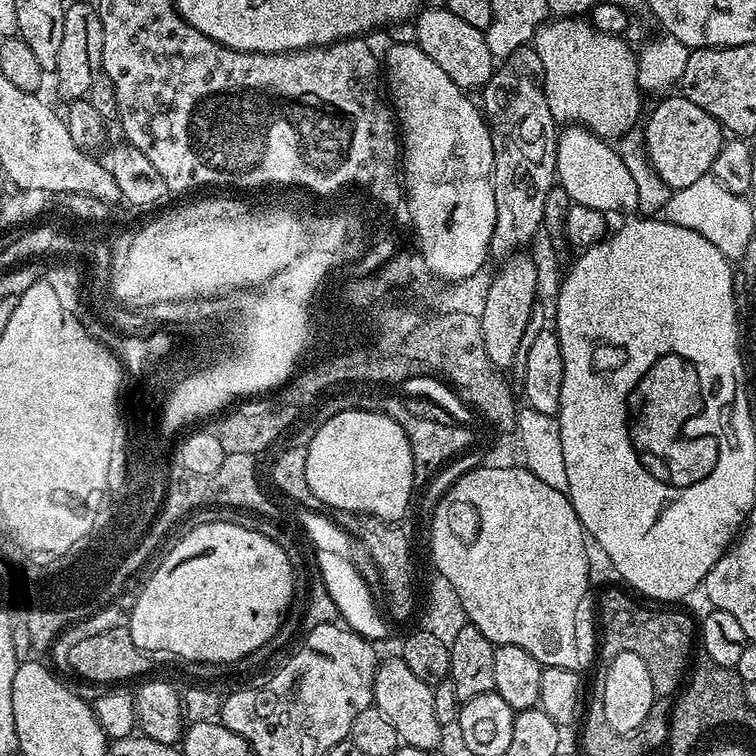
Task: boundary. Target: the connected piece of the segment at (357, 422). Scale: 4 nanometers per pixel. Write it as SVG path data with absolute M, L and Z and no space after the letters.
M383 416L335 417L327 426L322 427L313 440L307 444L306 482L310 490L322 505L329 504L337 508L337 513L364 512L367 516L376 516L379 520L400 522L408 503L412 500L414 488L414 462L408 435L393 418Z

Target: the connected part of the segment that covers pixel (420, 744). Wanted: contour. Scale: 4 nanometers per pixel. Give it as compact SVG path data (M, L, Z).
M392 654L389 660L381 659L374 674L374 690L372 691L374 706L394 726L396 739L401 745L418 750L437 750L442 744L442 725L434 714L433 685L422 682L416 677L410 666Z

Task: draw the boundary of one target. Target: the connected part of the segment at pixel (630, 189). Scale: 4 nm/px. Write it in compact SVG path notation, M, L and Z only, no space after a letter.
M570 124L561 129L557 135L556 144L556 177L559 187L566 190L571 203L582 206L589 206L590 209L598 210L605 214L626 214L633 215L639 211L638 208L638 186L631 177L630 170L622 161L619 151L607 139L601 138L589 131L583 125Z

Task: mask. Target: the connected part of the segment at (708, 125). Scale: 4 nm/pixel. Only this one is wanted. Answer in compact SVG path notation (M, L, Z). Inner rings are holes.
M682 94L675 95L660 98L665 100L657 102L656 109L648 116L648 121L646 116L643 121L644 132L642 131L648 160L669 190L690 186L698 182L698 178L709 175L714 166L714 158L718 158L718 150L726 139L720 123L710 118L706 110L694 106L694 102L690 102Z

